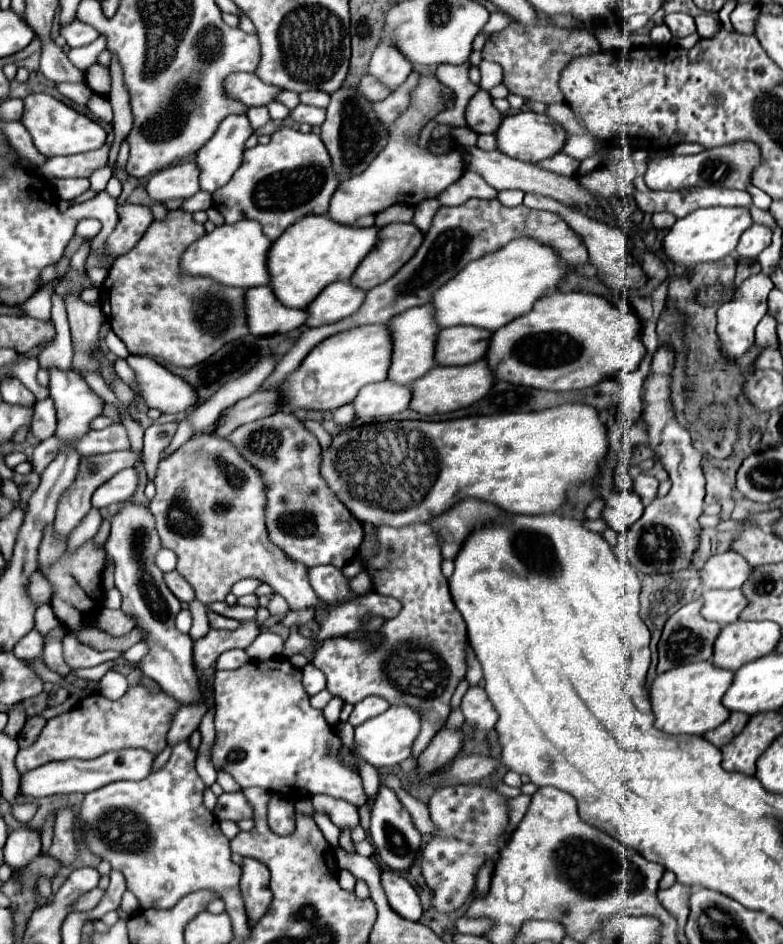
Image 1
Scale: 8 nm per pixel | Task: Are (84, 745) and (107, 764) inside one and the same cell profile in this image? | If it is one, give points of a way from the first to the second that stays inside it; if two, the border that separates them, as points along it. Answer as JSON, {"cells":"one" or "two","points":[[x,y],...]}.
{"cells":"two","points":[[20,775],[33,771],[49,762],[60,762],[70,759],[92,760],[106,753],[123,751],[124,749],[145,749],[155,756]]}

